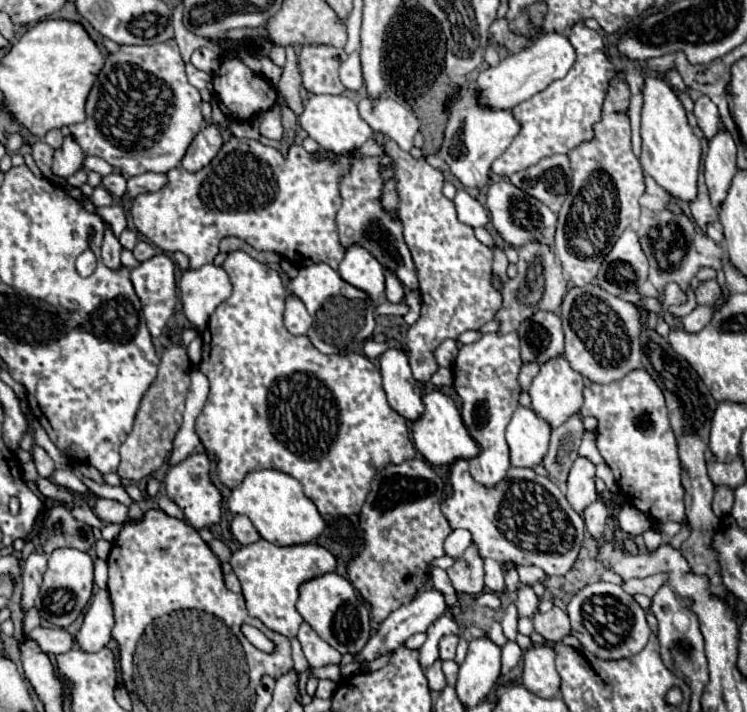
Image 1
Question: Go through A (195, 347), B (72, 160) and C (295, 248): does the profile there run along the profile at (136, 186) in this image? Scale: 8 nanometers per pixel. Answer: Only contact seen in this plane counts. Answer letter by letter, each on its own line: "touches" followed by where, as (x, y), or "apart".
A: apart
B: apart
C: touches (154, 190)

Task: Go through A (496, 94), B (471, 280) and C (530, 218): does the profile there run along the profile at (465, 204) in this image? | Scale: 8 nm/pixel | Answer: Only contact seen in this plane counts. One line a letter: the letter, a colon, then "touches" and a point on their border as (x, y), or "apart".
A: apart
B: touches (457, 216)
C: touches (488, 210)

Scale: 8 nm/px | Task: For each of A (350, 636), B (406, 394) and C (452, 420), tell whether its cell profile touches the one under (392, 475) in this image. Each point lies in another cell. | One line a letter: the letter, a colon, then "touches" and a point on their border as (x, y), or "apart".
A: touches (360, 596)
B: apart
C: touches (426, 460)

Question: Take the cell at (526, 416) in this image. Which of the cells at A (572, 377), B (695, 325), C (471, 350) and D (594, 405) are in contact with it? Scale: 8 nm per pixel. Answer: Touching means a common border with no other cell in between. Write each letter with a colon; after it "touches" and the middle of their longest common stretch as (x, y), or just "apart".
A: touches (540, 418)
B: apart
C: touches (505, 437)
D: apart

